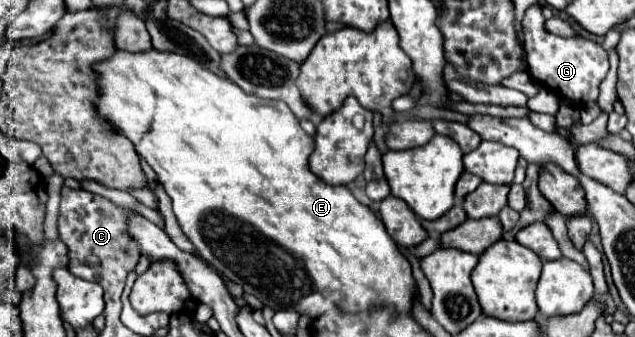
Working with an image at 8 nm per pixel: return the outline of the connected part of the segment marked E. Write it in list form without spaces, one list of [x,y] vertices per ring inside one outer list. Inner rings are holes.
[[[115,50],[113,58],[107,58],[105,62],[97,62],[97,100],[95,100],[97,114],[105,118],[105,122],[111,122],[111,128],[129,138],[135,146],[135,152],[155,170],[159,184],[167,192],[167,196],[173,202],[173,212],[177,216],[177,222],[183,230],[183,234],[191,240],[197,254],[213,266],[219,274],[223,274],[227,280],[243,286],[245,292],[257,296],[261,302],[265,302],[273,310],[297,310],[299,314],[307,314],[310,318],[317,318],[323,314],[322,299],[333,298],[337,306],[343,312],[363,312],[373,302],[377,304],[389,304],[397,310],[397,314],[411,314],[411,298],[415,294],[415,280],[411,276],[411,264],[407,258],[397,250],[393,238],[387,234],[383,222],[367,208],[363,206],[347,186],[329,186],[321,178],[317,178],[309,166],[307,158],[315,148],[313,138],[299,126],[299,120],[293,116],[289,106],[285,102],[269,102],[263,98],[257,98],[253,94],[245,94],[237,84],[233,84],[227,78],[221,78],[213,74],[211,70],[205,70],[197,60],[177,54],[177,52],[161,52],[161,50],[145,50],[145,52],[129,52],[129,50]]]

